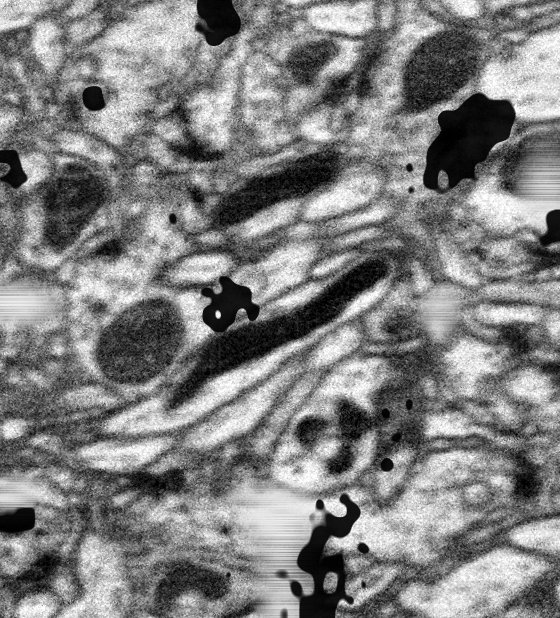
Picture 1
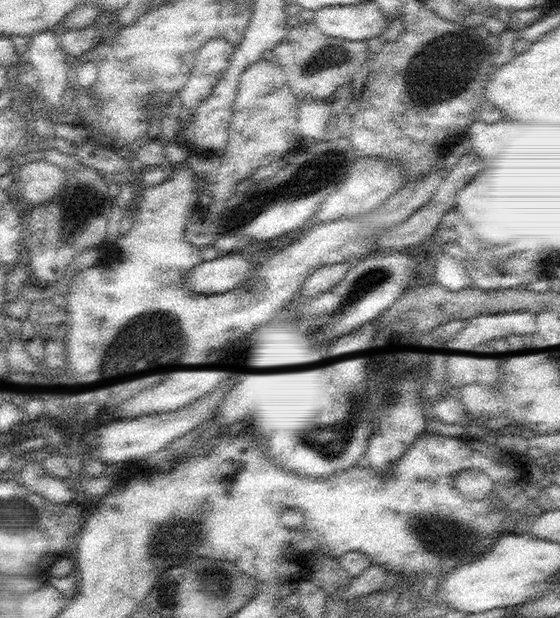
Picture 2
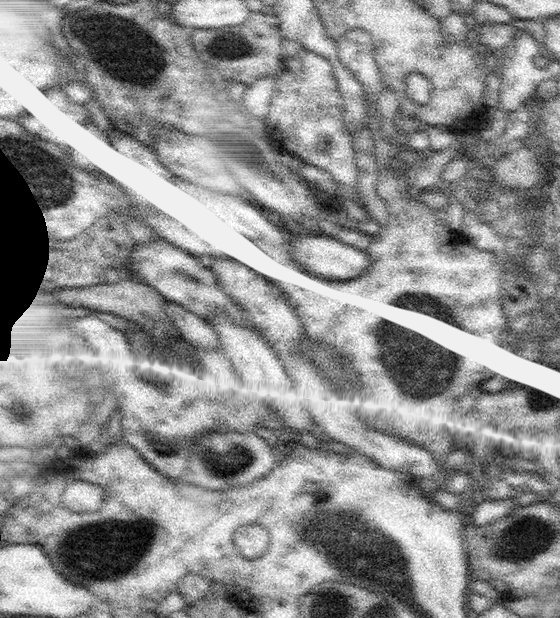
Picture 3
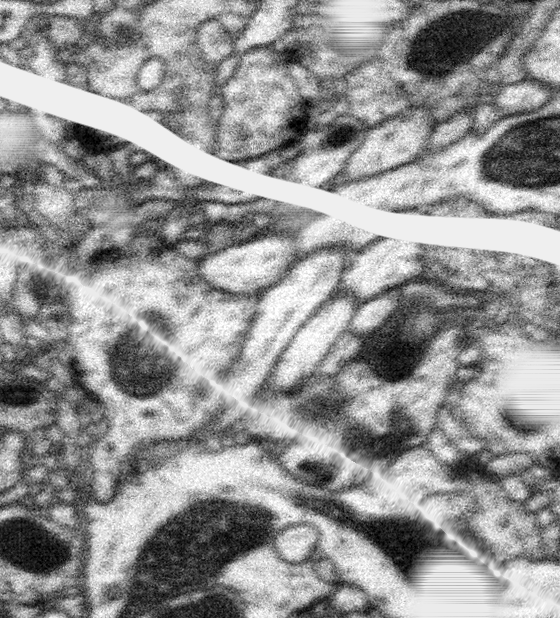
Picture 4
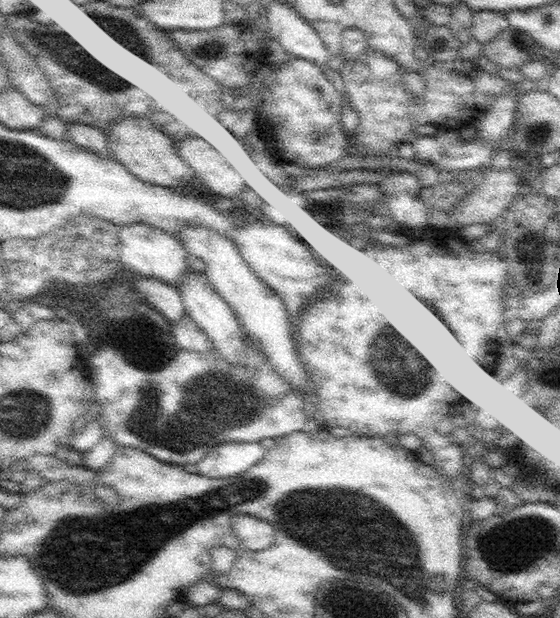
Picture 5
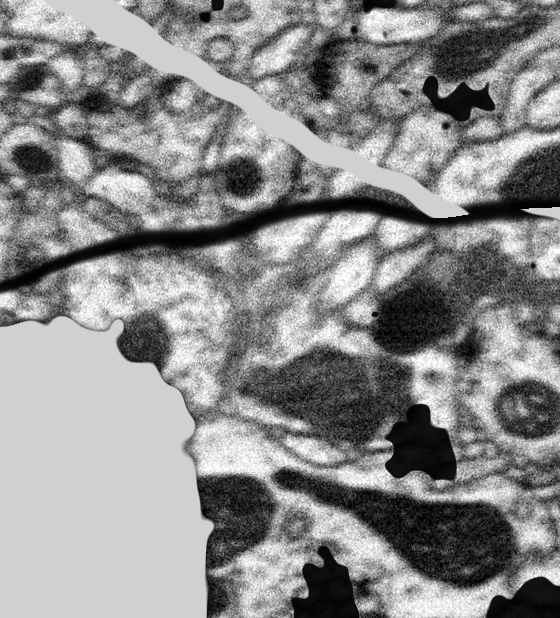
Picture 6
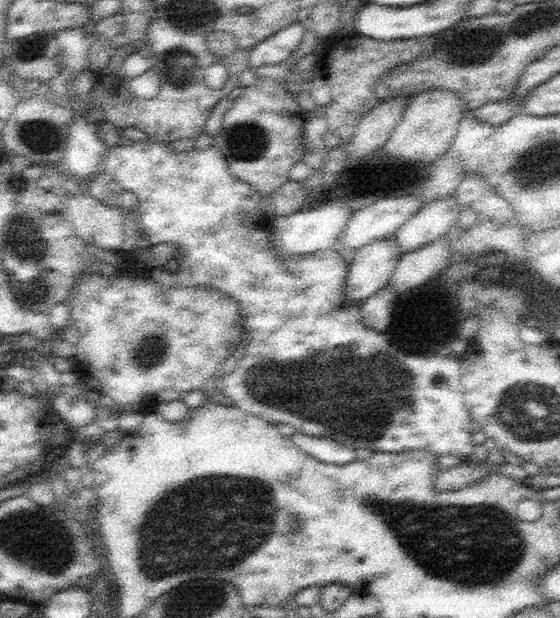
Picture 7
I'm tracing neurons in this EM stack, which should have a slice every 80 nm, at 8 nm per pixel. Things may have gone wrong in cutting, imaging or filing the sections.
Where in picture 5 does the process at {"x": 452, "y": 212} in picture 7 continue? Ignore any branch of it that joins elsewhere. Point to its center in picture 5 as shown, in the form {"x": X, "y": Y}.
{"x": 143, "y": 250}

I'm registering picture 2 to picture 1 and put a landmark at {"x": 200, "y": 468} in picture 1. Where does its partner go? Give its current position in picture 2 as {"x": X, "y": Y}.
{"x": 200, "y": 459}

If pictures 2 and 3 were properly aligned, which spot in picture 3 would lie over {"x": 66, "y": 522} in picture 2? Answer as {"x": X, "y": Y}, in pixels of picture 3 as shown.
{"x": 480, "y": 542}

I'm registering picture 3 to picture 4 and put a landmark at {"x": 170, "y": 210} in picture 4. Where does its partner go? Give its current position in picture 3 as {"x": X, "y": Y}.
{"x": 387, "y": 200}

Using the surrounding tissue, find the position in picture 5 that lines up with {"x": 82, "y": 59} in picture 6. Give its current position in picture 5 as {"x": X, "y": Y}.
{"x": 473, "y": 22}

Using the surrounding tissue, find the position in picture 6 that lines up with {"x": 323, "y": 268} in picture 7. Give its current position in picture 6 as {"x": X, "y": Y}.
{"x": 314, "y": 260}

